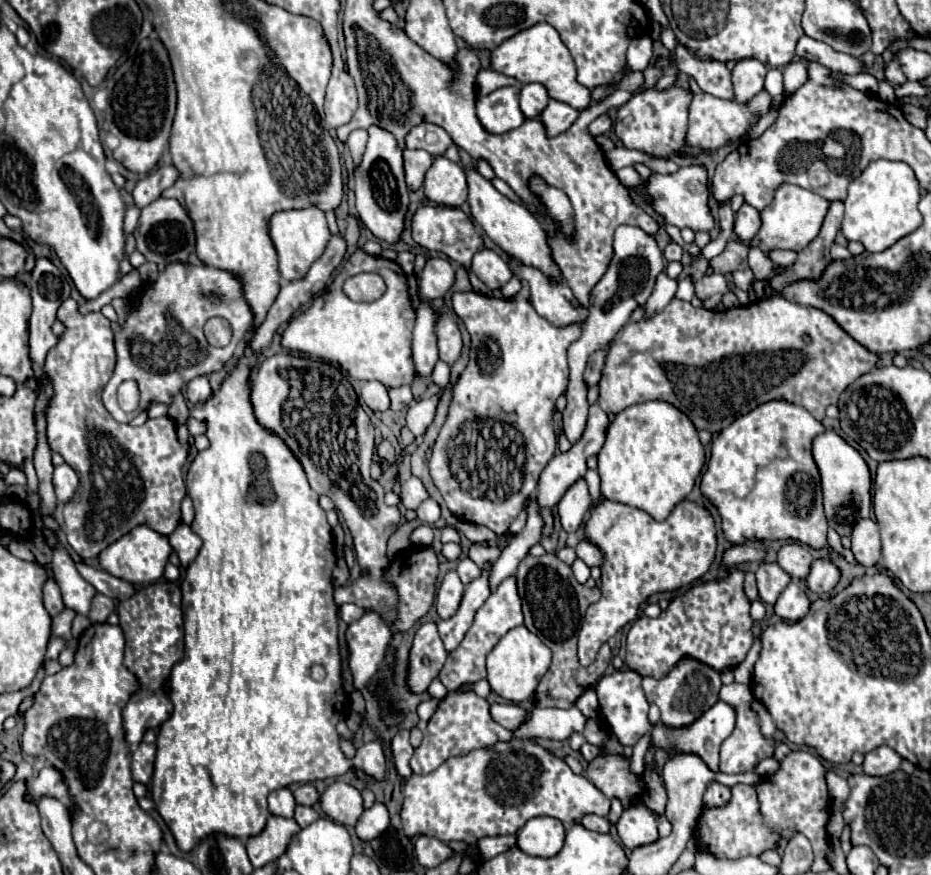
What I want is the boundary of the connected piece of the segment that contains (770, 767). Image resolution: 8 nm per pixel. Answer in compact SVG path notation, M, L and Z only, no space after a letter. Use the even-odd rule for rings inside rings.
M765 759L765 761L761 761L759 765L757 765L757 775L763 775L763 777L769 777L769 775L773 775L775 771L779 769L779 761L777 759Z

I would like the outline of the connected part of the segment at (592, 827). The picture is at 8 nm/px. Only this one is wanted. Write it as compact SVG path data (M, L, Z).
M585 815L581 825L589 831L595 831L595 833L609 833L609 821L599 815Z

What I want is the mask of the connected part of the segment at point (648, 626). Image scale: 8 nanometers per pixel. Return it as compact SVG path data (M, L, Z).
M733 569L731 573L727 573L721 579L697 583L687 593L673 597L669 607L665 611L661 611L661 615L657 619L639 617L627 633L627 659L625 661L627 661L629 669L637 671L641 677L663 679L679 661L683 661L687 657L709 665L717 673L727 671L727 669L735 669L745 659L747 651L753 645L753 633L751 633L753 619L749 615L751 601L745 595L743 579L745 579L745 573L741 569Z

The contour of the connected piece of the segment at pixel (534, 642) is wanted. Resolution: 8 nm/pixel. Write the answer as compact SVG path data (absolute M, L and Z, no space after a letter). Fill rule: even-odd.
M519 625L511 629L507 635L501 637L501 641L495 645L495 649L487 657L487 681L495 693L499 693L507 701L527 701L533 697L541 677L549 669L551 663L551 649L535 637L525 625Z

